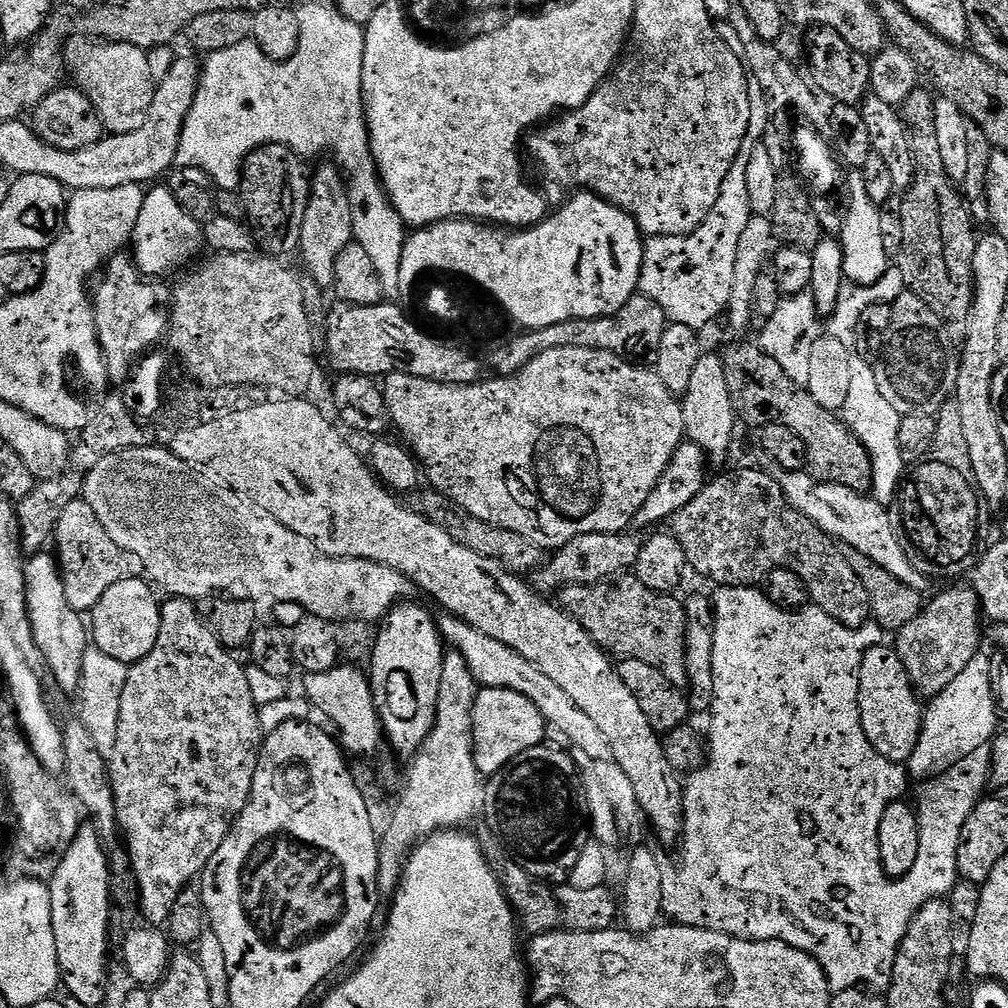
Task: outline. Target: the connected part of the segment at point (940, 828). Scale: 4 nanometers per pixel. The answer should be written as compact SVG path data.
M991 743L973 750L960 762L954 763L946 771L932 776L932 778L923 781L919 785L921 787L916 796L917 806L916 808L914 806L914 815L917 820L918 854L914 865L907 874L897 879L900 888L904 888L904 892L908 892L908 900L912 900L912 896L920 896L920 904L916 904L916 912L928 901L945 899L958 884L960 876L959 844L962 826L965 825L966 818L973 812L974 806L980 802L987 789L990 766Z

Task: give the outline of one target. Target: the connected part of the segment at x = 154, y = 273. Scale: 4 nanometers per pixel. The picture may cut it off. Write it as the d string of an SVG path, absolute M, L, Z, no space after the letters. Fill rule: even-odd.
M169 187L151 188L145 193L143 206L132 237L134 261L150 278L160 278L164 272L194 257L203 247L203 227L179 204Z

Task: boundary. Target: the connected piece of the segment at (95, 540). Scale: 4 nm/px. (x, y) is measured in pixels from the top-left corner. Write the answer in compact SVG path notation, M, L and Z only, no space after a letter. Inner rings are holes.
M77 498L64 508L55 526L54 544L58 546L56 554L61 567L65 570L62 578L65 582L68 604L76 612L89 613L95 604L93 597L87 596L92 574L90 562L92 561L92 566L96 570L102 566L101 571L107 574L114 567L114 560L111 560L110 556L121 557L123 555L121 548L109 538L105 528L98 524L97 515L94 514L93 508L82 498ZM78 532L79 537L77 536Z

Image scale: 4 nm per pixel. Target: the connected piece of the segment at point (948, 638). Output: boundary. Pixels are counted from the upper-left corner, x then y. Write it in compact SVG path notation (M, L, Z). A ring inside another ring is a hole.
M966 586L948 588L926 604L919 609L913 621L906 622L895 633L894 651L903 664L913 689L921 697L933 698L966 670L968 664L977 659L982 609L975 592Z

